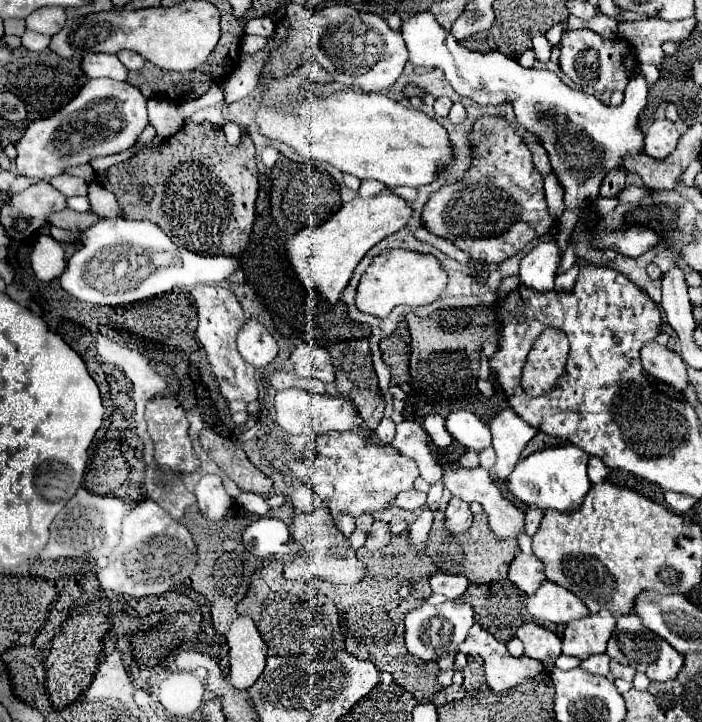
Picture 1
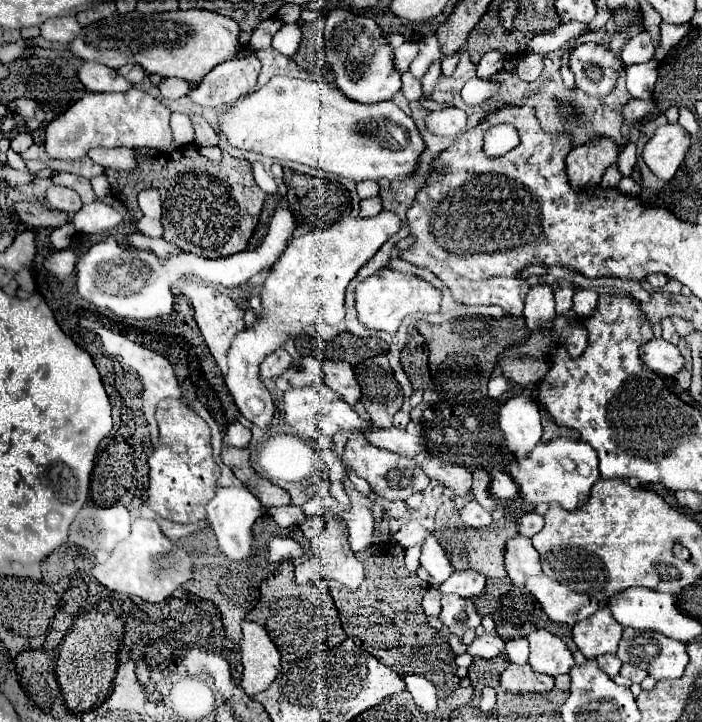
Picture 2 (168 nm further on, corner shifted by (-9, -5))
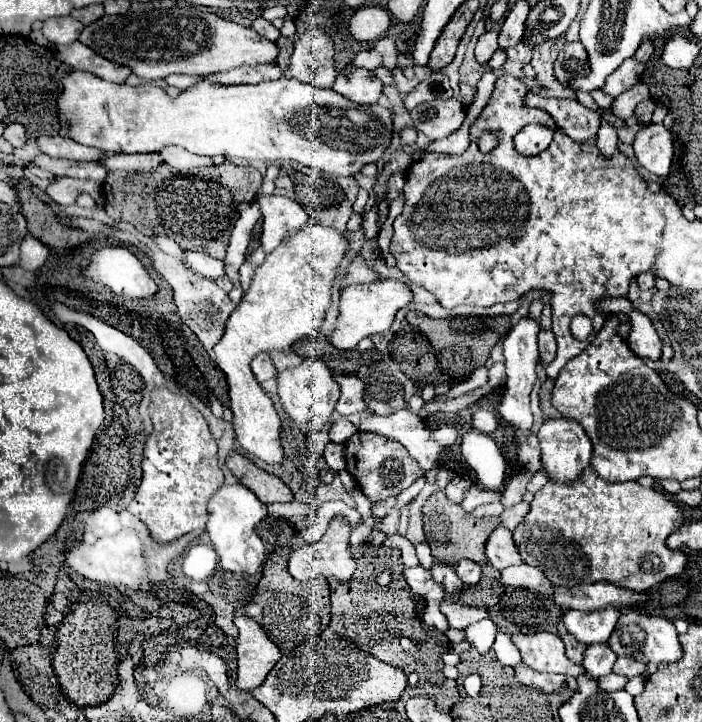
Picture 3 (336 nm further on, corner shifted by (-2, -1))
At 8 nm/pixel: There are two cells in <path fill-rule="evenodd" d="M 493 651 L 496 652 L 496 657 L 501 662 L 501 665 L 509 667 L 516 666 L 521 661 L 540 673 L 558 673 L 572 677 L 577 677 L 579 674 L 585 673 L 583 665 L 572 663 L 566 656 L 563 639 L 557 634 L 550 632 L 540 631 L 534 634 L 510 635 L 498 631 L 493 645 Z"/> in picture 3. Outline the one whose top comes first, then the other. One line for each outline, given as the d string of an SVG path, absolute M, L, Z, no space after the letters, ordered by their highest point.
M498 631L493 651L496 652L496 657L501 665L513 667L521 661L520 649L515 646L511 635L505 632Z
M540 631L534 634L513 634L511 638L520 649L521 662L537 672L572 677L585 673L583 665L568 659L564 641L557 634Z

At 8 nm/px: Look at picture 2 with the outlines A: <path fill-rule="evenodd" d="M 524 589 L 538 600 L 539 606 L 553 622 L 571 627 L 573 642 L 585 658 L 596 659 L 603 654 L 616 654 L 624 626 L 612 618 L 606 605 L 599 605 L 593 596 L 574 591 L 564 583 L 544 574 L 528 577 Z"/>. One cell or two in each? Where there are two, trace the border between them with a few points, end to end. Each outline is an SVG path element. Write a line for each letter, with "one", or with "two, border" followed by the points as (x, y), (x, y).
A: two, border (600, 605), (593, 613), (577, 621), (571, 628)

